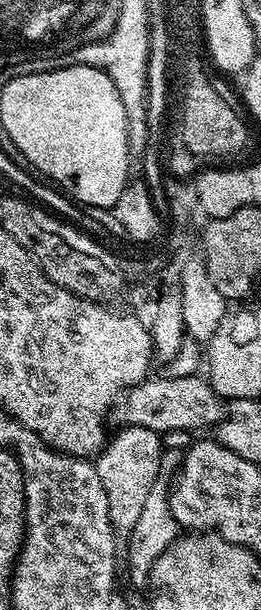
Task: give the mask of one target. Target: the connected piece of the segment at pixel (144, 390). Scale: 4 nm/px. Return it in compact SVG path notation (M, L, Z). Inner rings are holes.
M162 375L162 377L154 377L144 379L138 385L132 385L130 389L126 390L125 399L120 400L113 409L113 421L115 417L116 426L136 425L137 427L151 428L153 432L162 435L167 432L175 432L178 429L195 431L195 429L209 428L208 430L210 430L223 420L225 416L224 398L220 397L211 382L202 376L170 377Z

